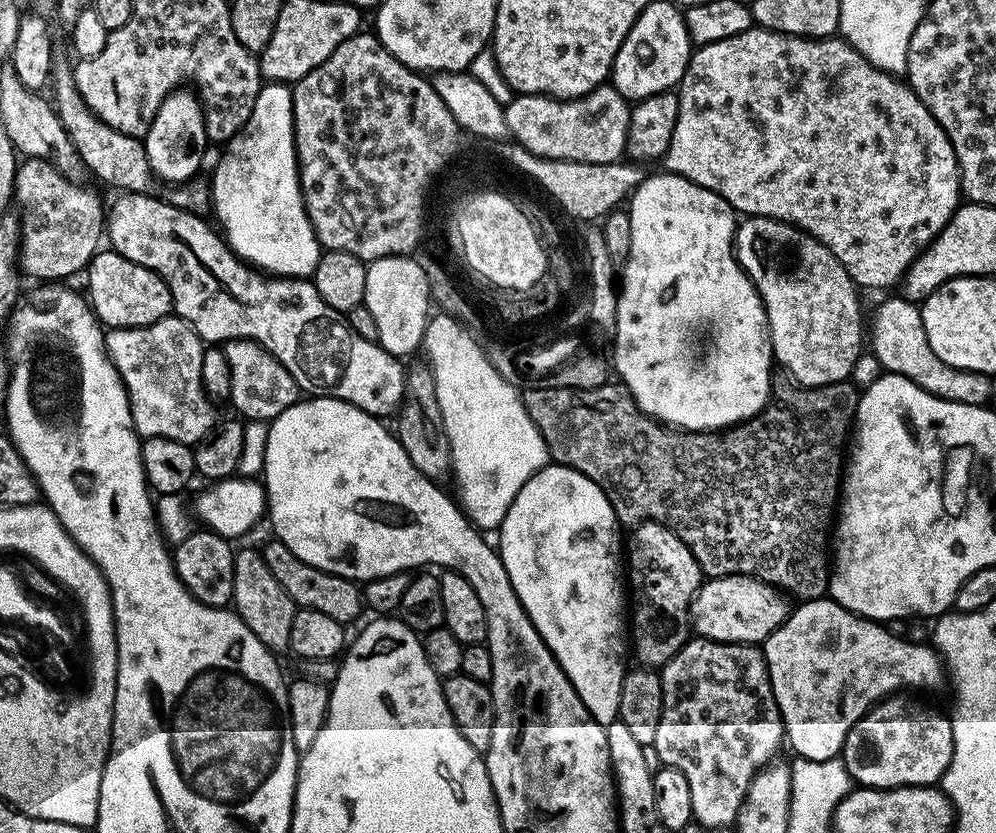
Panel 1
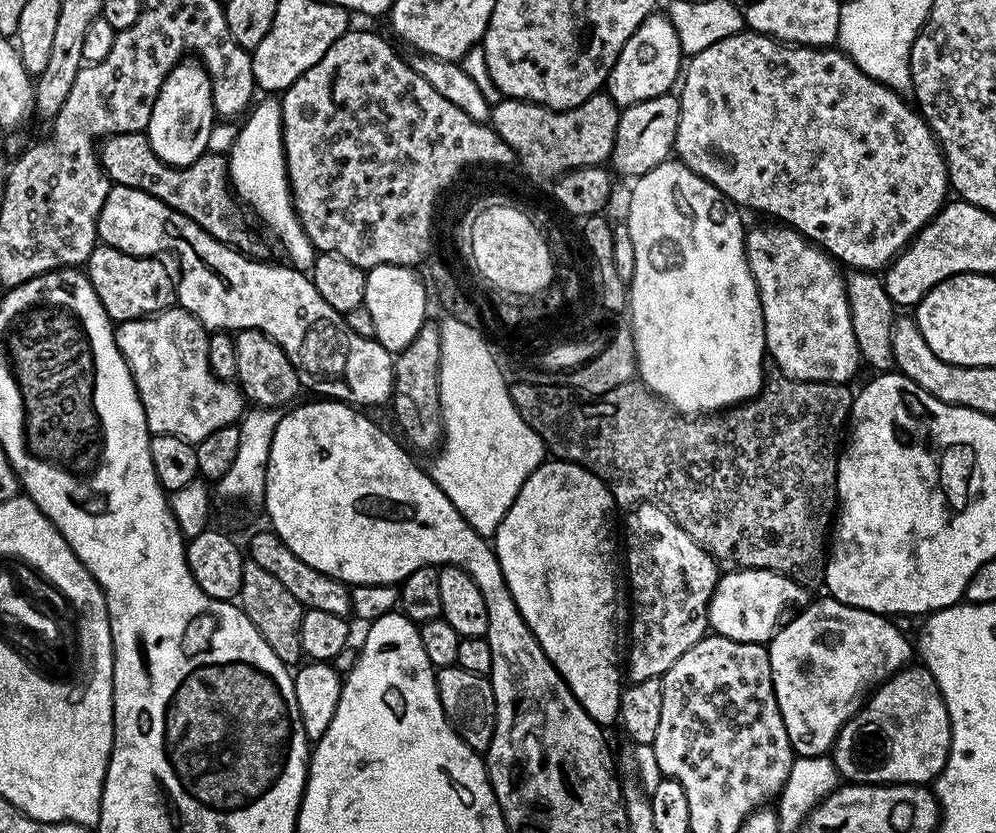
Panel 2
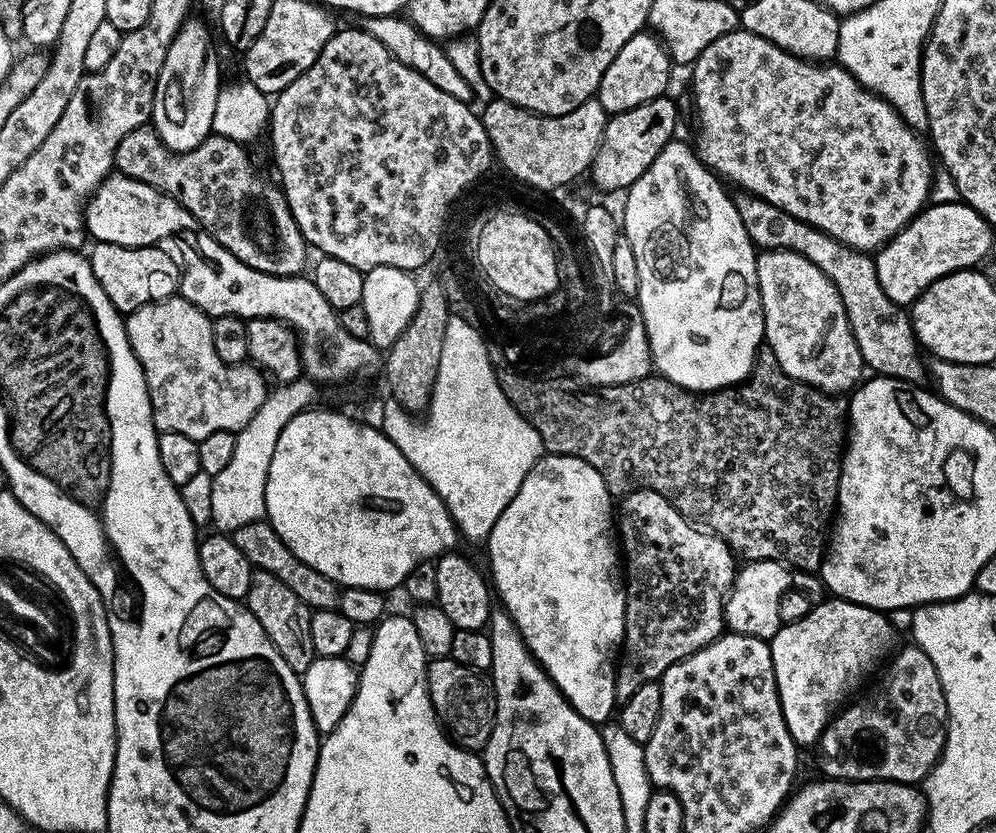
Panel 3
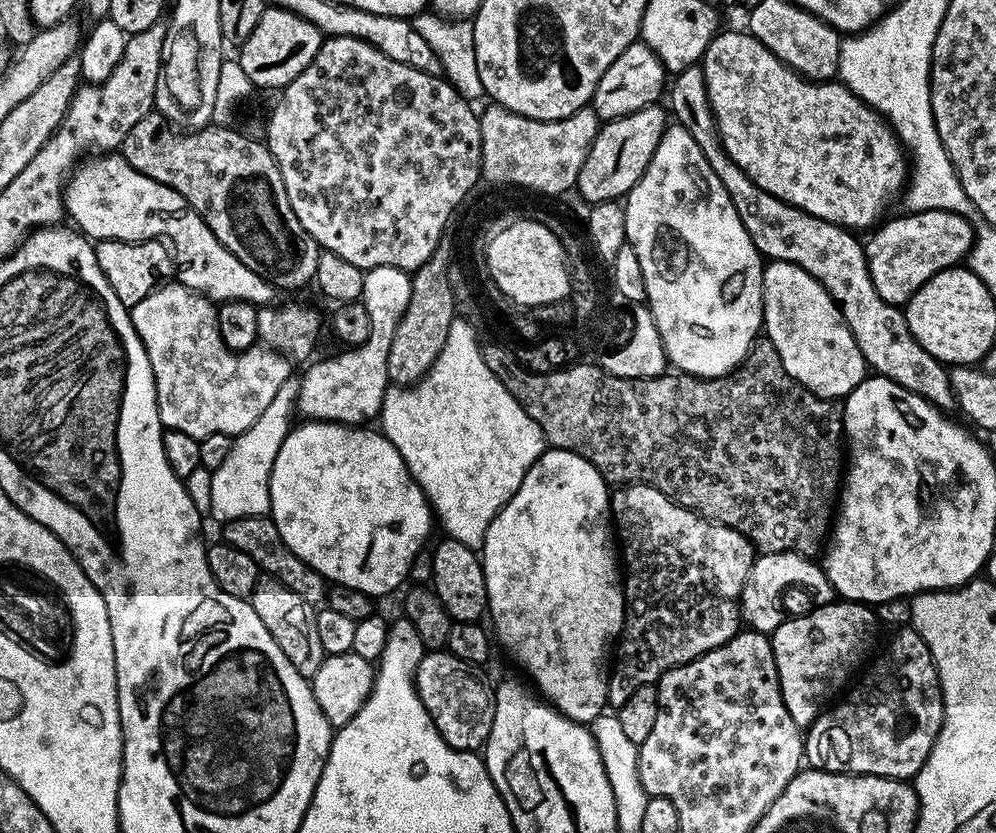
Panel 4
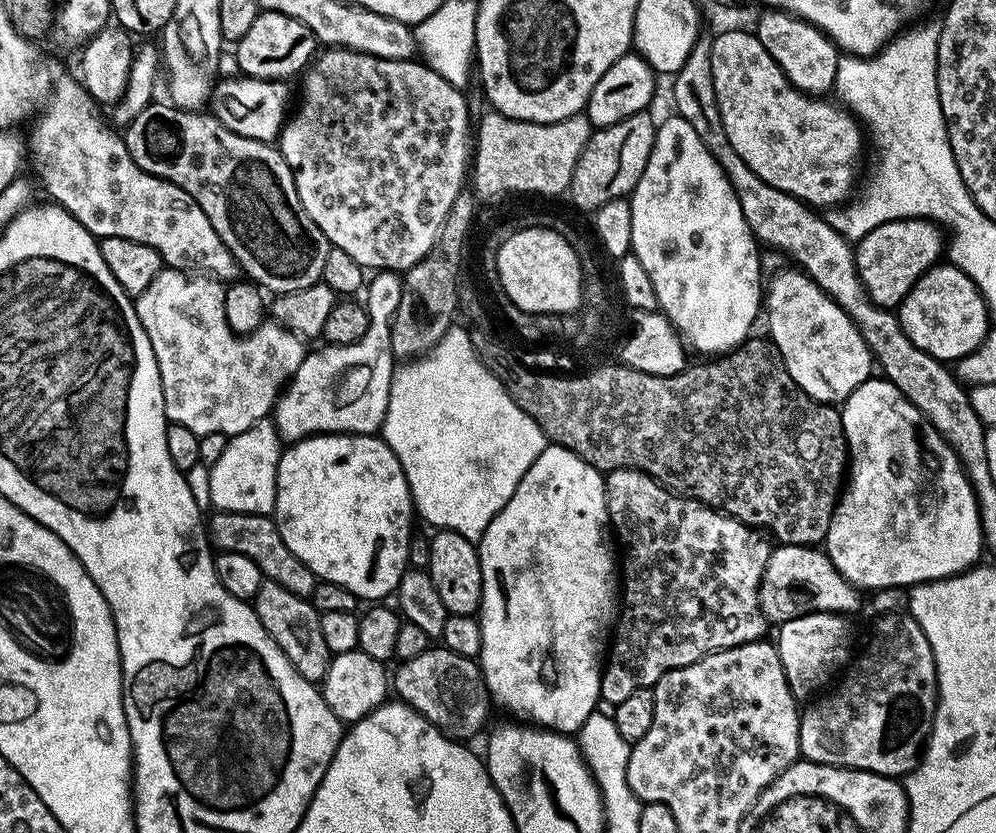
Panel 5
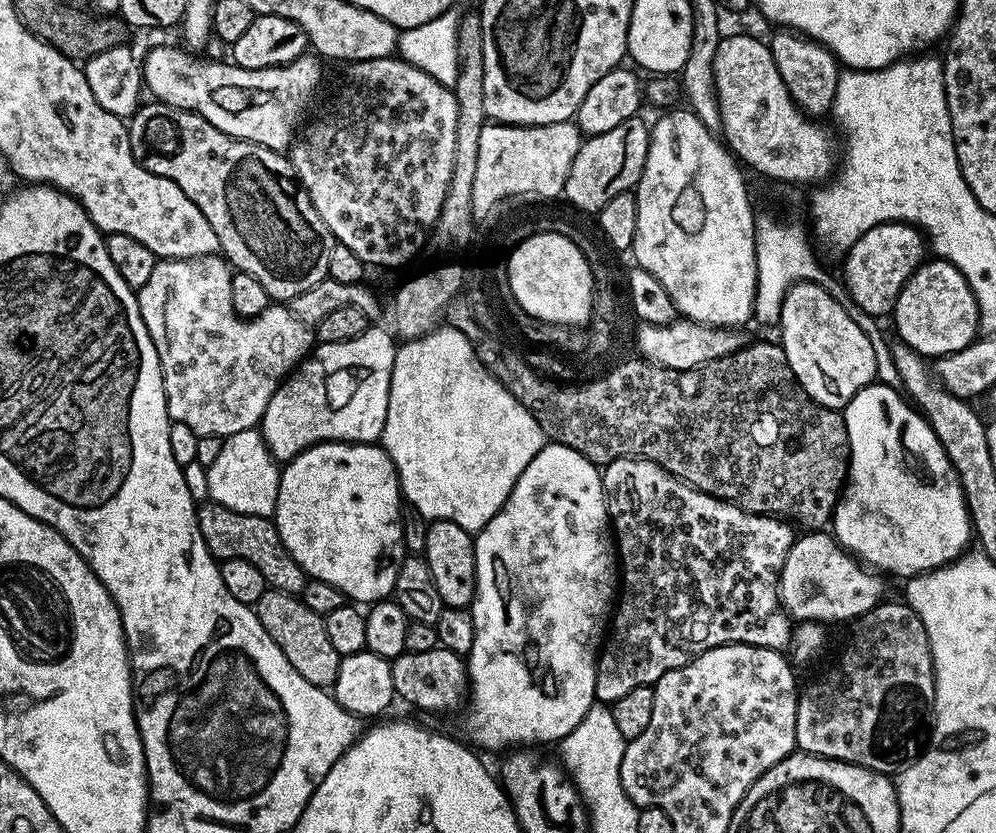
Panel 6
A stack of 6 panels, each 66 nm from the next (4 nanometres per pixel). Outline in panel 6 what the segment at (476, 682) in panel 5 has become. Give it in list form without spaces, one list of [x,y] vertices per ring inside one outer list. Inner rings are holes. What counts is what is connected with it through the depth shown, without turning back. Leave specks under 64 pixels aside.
[[[442,647],[405,652],[391,660],[394,674],[394,690],[397,697],[424,712],[452,712],[465,703],[470,692],[468,665],[465,657],[454,654]]]

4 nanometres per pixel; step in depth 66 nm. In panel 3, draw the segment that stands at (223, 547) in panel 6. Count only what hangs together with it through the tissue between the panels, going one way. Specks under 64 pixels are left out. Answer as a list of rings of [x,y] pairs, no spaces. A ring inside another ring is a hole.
[[[263,518],[240,526],[230,535],[234,546],[238,546],[238,550],[242,550],[242,554],[246,554],[253,569],[266,574],[274,574],[274,578],[278,578],[278,582],[283,582],[289,590],[294,590],[296,597],[302,598],[306,607],[313,610],[335,608],[340,597],[340,588],[330,578],[326,578],[326,574],[318,574],[318,570],[314,570],[314,566],[306,566],[306,562],[302,562],[302,558],[298,558],[294,554],[294,550],[290,550],[290,546],[286,546],[286,542],[282,542],[282,538],[278,538],[278,534],[272,529],[267,519]]]

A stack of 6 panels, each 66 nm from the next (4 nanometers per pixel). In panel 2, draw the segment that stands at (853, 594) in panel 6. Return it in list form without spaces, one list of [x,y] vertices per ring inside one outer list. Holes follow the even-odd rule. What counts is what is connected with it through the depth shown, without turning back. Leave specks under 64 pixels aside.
[[[737,568],[728,570],[716,581],[716,589],[708,603],[708,626],[717,636],[725,636],[734,642],[750,642],[767,645],[776,634],[780,615],[792,600],[809,599],[809,589],[796,583],[783,572],[771,572],[765,568]]]

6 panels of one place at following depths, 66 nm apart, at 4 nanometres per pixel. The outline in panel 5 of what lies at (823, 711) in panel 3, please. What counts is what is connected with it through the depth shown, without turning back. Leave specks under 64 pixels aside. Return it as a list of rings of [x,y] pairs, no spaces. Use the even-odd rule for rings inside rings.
[[[811,610],[805,613],[805,616],[797,614],[783,621],[779,625],[780,633],[774,637],[776,652],[780,655],[782,670],[786,674],[786,682],[793,696],[800,702],[807,701],[821,690],[827,689],[845,671],[846,665],[854,656],[852,624],[847,615]]]

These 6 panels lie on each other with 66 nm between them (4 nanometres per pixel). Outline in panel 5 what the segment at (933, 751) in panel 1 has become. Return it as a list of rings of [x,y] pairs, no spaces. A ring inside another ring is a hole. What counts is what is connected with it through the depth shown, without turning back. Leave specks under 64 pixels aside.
[[[901,610],[877,618],[872,628],[872,641],[859,656],[860,653],[851,661],[835,687],[817,695],[807,705],[809,708],[801,711],[800,756],[815,764],[857,768],[880,776],[903,778],[916,767],[932,734],[932,723],[936,717],[938,685],[932,647],[926,634],[922,634],[922,626],[918,626],[907,611]]]

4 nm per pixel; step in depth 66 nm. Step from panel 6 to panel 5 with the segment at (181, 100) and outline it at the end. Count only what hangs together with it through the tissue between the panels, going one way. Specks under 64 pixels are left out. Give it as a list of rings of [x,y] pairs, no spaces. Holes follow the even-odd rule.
[[[243,74],[221,79],[212,89],[211,115],[223,122],[230,130],[234,130],[234,134],[242,134],[246,138],[265,142],[275,141],[290,112],[288,86],[282,80],[259,80]]]

